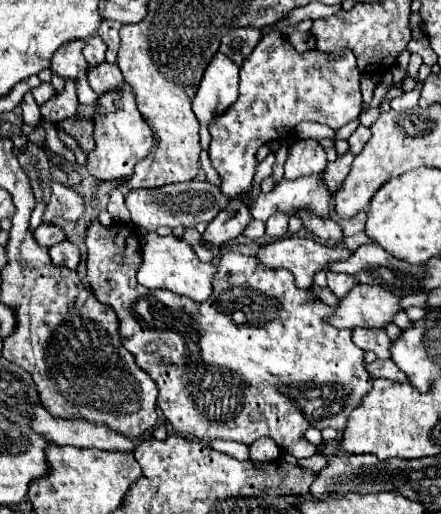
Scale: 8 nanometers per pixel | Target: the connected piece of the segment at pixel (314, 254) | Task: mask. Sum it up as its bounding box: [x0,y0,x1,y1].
[258,236,352,288]

